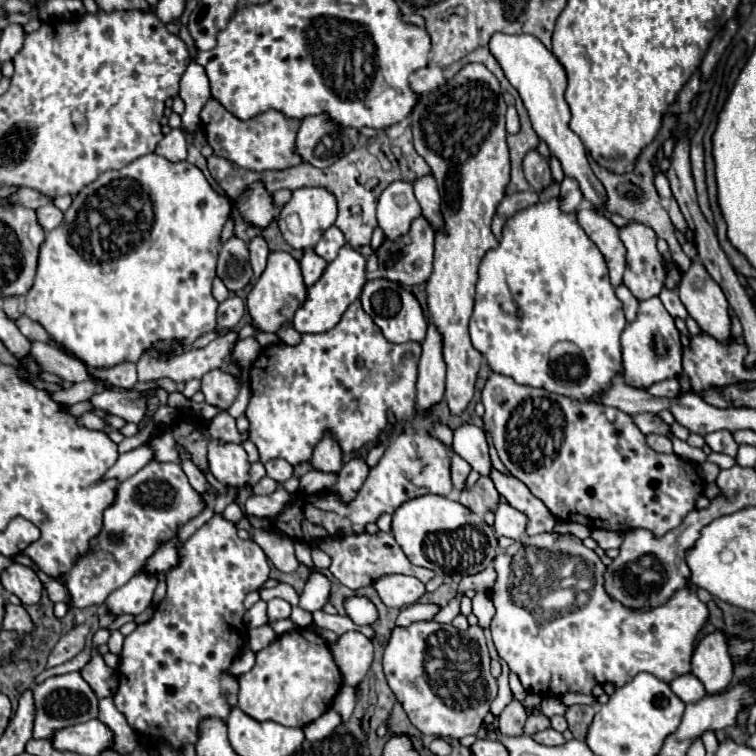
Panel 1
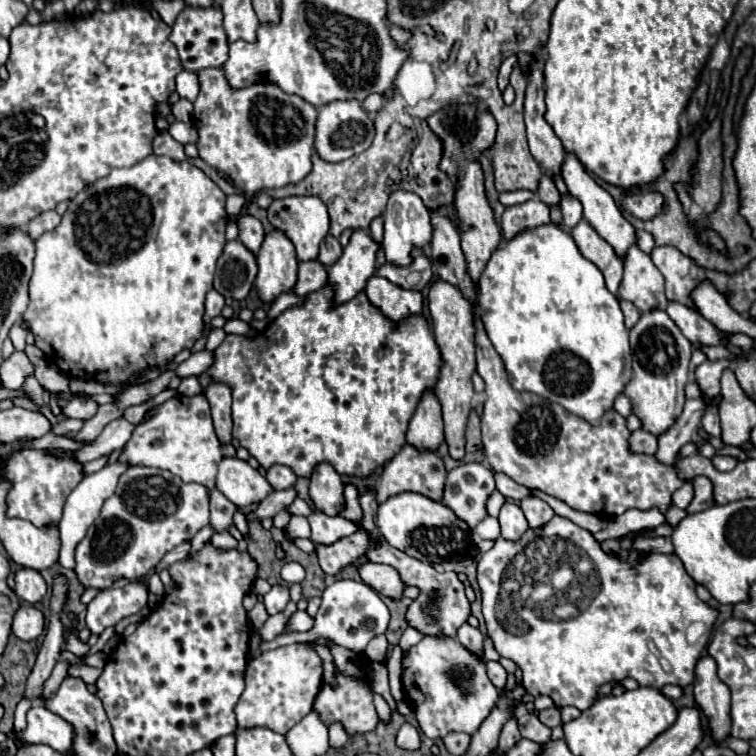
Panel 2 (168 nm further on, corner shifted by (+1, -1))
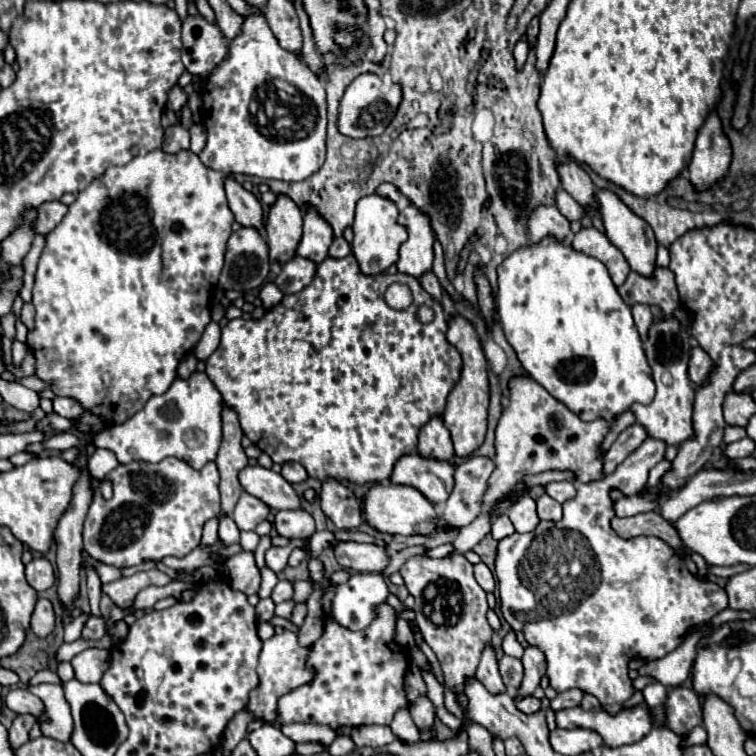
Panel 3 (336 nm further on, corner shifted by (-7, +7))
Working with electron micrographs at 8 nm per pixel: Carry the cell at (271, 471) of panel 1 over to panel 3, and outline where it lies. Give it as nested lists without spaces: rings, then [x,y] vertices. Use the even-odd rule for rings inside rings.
[[[283,463],[281,475],[283,475],[289,483],[299,483],[299,481],[305,481],[305,479],[309,477],[307,471],[305,471],[299,463]]]

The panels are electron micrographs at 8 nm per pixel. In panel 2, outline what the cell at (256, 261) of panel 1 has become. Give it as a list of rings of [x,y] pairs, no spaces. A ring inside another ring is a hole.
[[[241,215],[237,219],[237,227],[239,227],[239,241],[251,251],[251,253],[259,253],[259,247],[261,247],[261,241],[265,237],[263,233],[263,227],[261,227],[261,221],[253,215]]]

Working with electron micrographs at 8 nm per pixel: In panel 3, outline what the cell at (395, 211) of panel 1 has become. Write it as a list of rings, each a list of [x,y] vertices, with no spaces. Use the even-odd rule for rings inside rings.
[[[407,205],[405,209],[401,209],[401,217],[397,221],[399,225],[405,225],[409,233],[409,239],[399,249],[397,269],[419,277],[429,271],[433,263],[435,231],[431,227],[429,215],[421,213],[421,209],[417,209],[415,205]]]

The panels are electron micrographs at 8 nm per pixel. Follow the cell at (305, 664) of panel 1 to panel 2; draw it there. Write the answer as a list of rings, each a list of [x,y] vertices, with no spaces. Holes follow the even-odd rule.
[[[305,643],[285,645],[271,651],[263,651],[259,657],[253,657],[245,671],[245,691],[239,697],[239,703],[235,705],[235,717],[239,729],[251,729],[251,727],[267,727],[275,733],[285,735],[293,725],[297,725],[313,707],[313,697],[317,695],[317,689],[323,681],[323,667],[321,657],[309,649]]]

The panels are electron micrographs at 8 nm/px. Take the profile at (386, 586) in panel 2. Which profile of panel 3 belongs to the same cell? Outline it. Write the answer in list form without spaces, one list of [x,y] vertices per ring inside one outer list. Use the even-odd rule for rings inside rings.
[[[339,543],[335,547],[335,555],[345,569],[359,573],[385,573],[385,569],[389,567],[387,551],[369,543]]]

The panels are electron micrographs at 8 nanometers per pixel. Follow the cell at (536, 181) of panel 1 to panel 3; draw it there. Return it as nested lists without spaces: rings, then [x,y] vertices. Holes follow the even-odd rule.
[[[557,189],[557,203],[555,205],[569,221],[573,221],[573,219],[579,221],[583,217],[583,207],[565,189]]]

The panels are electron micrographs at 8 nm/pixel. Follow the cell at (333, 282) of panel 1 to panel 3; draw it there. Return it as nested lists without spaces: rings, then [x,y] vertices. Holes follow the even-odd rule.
[[[379,195],[363,197],[356,205],[353,231],[355,239],[351,243],[351,253],[355,255],[363,275],[379,275],[397,261],[399,245],[407,239],[405,229],[397,223],[397,205]]]

